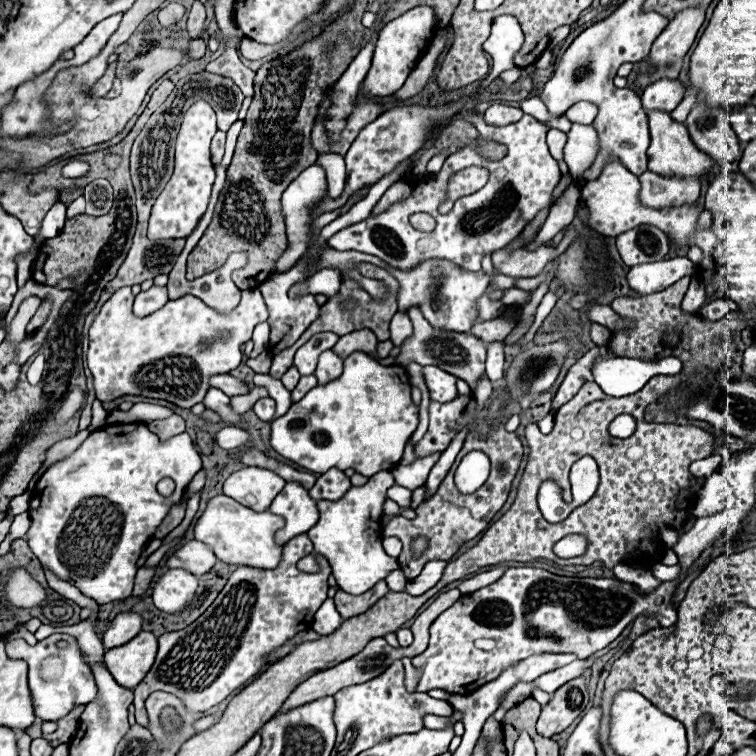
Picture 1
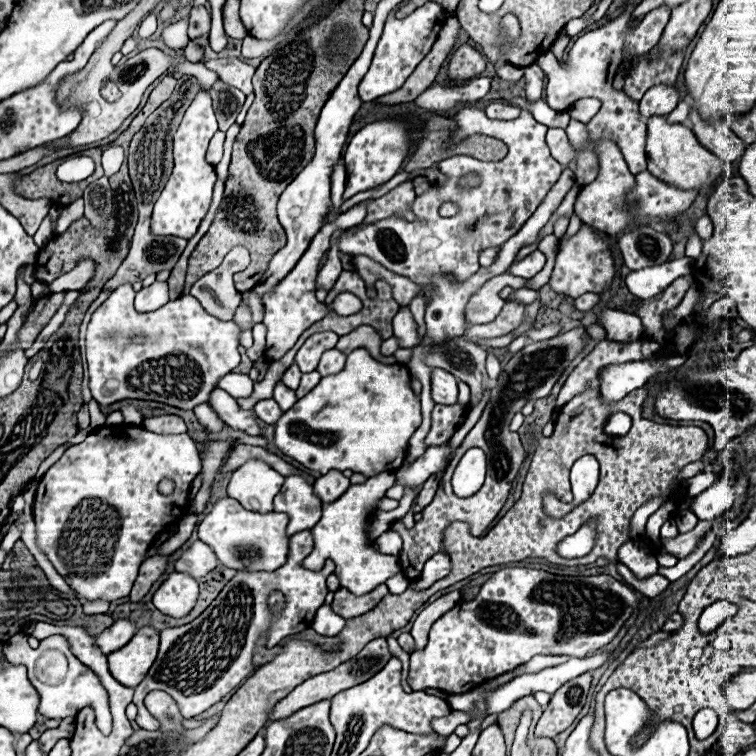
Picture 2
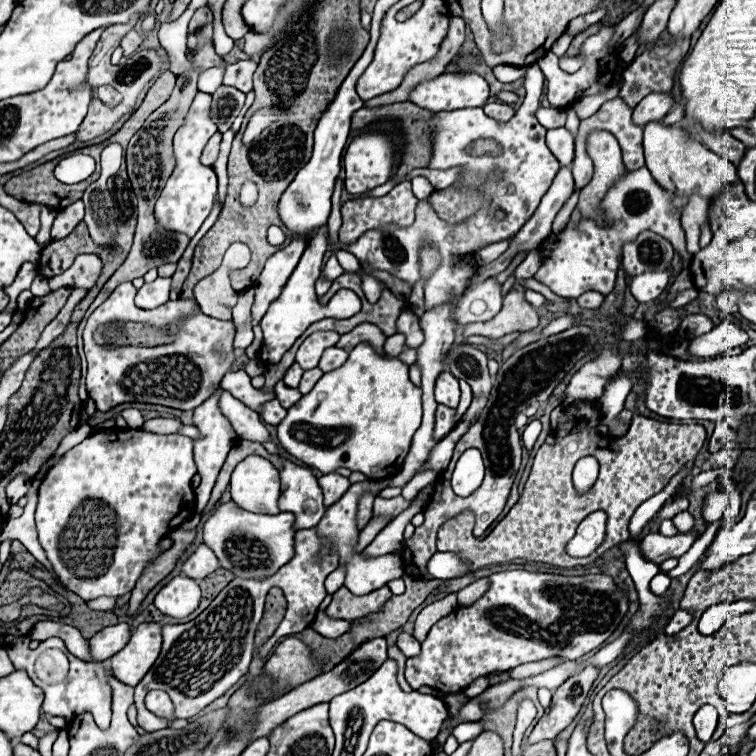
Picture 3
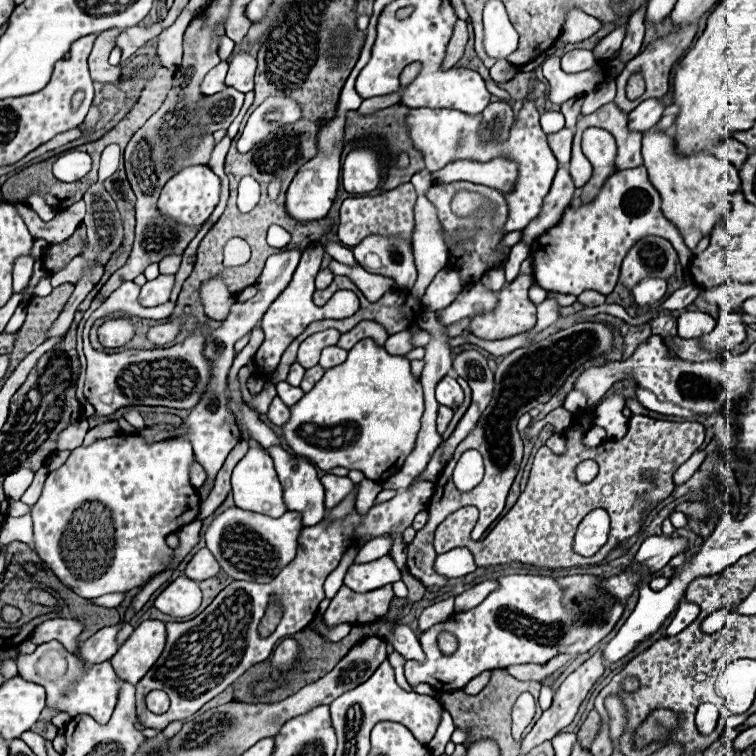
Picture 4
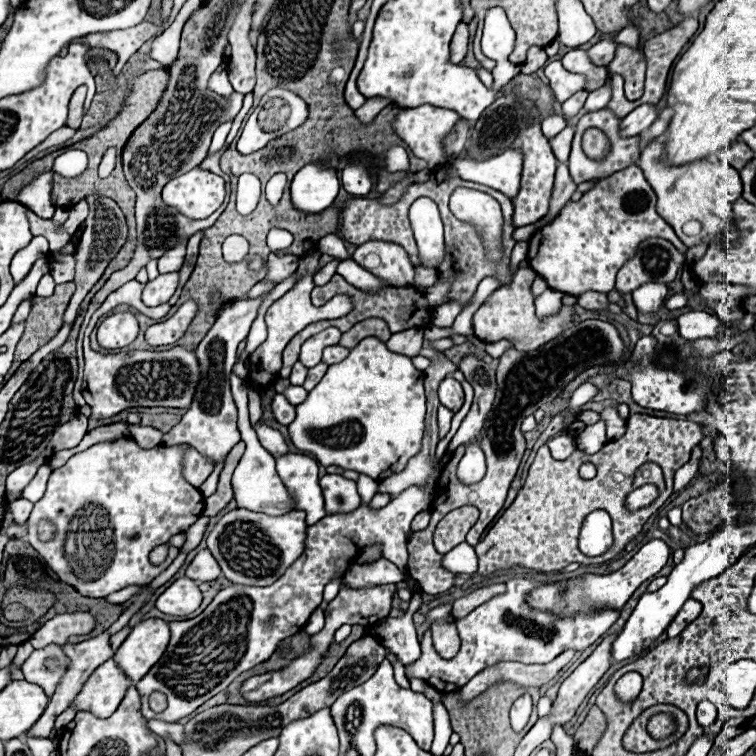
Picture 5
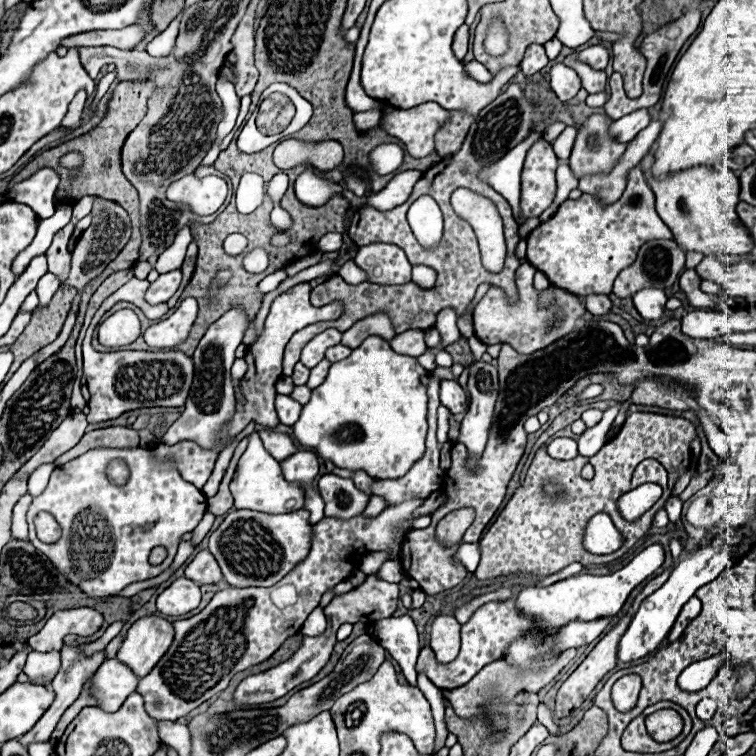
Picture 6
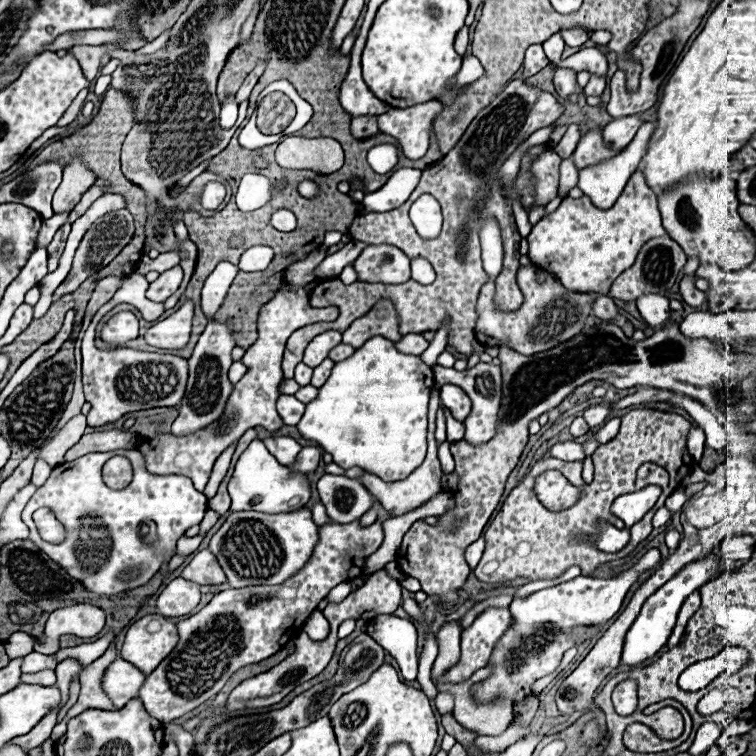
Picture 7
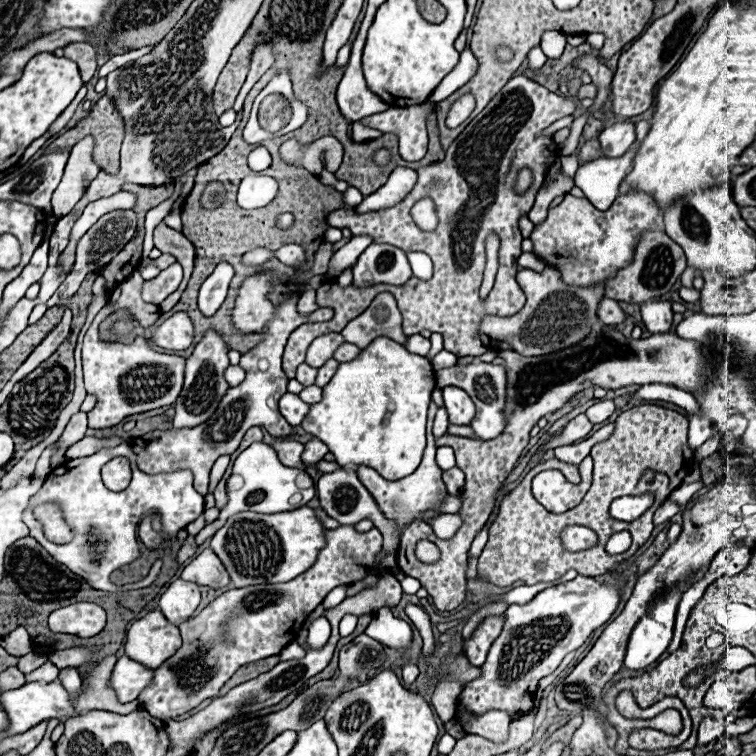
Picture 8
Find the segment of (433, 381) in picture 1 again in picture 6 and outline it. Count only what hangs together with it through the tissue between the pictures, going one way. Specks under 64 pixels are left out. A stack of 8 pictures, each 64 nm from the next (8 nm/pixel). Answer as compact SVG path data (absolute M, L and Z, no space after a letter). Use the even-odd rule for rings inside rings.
M442 380L440 384L440 402L452 414L460 414L466 408L466 392L454 380Z

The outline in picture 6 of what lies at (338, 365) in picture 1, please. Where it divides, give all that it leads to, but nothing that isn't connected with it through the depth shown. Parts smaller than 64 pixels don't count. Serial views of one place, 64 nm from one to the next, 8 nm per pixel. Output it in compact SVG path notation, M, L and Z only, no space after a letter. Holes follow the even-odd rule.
M342 344L330 346L330 348L326 350L326 360L330 360L330 362L340 362L340 360L344 360L350 352L352 352L352 350L350 350L348 346L342 346Z

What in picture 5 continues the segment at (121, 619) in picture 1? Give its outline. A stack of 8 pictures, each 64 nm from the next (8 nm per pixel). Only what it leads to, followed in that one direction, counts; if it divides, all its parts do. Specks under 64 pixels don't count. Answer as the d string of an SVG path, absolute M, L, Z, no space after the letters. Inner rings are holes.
M104 630L102 634L98 634L98 636L94 636L94 638L86 640L86 642L80 642L80 644L68 644L68 646L64 646L64 652L66 652L66 656L70 658L68 672L64 674L62 682L56 686L56 694L52 696L52 700L50 700L50 704L46 706L44 714L40 716L40 720L28 730L28 736L48 738L50 730L54 728L54 720L56 720L56 716L62 714L62 712L68 708L68 704L74 700L76 692L80 692L84 680L86 680L86 678L88 678L88 676L90 676L90 674L92 674L104 660L108 660L108 658L114 656L114 650L112 650L112 646L110 646L110 634L108 634L108 630Z

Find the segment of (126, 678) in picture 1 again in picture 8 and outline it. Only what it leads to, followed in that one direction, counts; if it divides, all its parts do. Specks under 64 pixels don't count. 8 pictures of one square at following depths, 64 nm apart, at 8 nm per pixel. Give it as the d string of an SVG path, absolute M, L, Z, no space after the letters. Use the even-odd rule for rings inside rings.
M158 610L148 612L144 618L136 620L126 632L124 652L130 660L156 670L176 648L180 648L178 626L170 624Z

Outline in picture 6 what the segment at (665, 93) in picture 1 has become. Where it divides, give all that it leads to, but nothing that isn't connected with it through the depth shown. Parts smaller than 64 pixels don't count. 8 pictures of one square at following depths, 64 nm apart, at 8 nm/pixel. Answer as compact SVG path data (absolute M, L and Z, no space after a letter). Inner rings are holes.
M640 108L628 116L622 116L618 120L614 120L612 124L612 136L618 136L620 140L632 140L642 128L646 128L650 124L650 112L646 108Z

